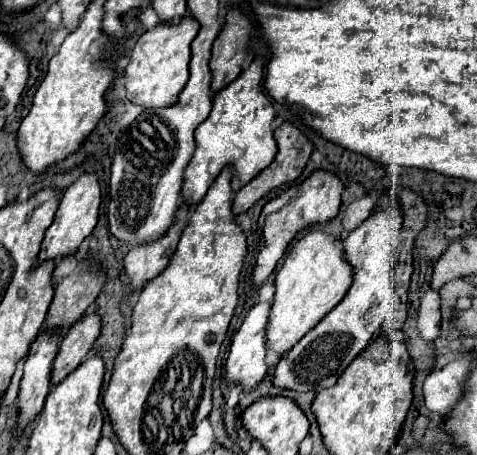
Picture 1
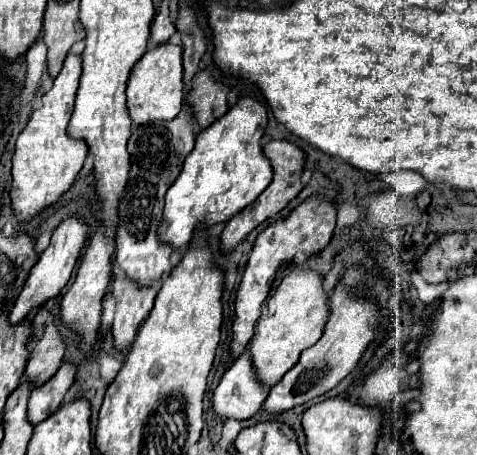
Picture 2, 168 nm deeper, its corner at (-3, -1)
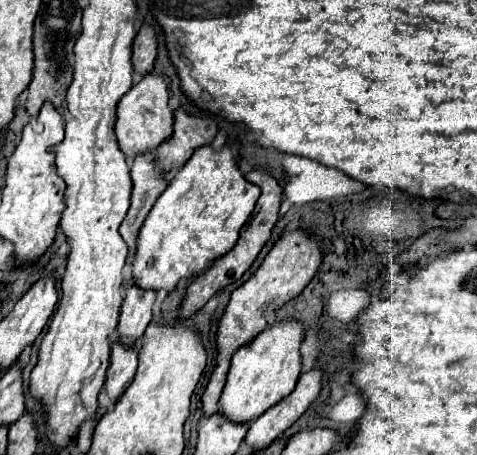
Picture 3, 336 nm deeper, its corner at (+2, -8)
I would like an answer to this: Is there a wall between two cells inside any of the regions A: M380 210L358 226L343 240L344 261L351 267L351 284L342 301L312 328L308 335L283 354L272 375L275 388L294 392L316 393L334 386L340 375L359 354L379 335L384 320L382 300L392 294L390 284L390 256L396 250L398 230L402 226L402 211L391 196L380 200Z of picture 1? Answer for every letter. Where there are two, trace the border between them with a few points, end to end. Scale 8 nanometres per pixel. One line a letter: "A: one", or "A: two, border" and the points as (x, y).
A: one

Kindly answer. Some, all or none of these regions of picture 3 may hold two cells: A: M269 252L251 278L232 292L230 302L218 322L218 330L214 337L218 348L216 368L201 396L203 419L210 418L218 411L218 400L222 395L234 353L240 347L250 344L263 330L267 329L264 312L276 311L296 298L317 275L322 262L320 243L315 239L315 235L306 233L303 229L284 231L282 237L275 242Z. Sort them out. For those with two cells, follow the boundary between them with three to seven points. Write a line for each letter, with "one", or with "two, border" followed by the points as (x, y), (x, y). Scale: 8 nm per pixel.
A: one

